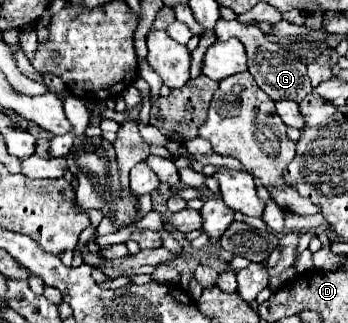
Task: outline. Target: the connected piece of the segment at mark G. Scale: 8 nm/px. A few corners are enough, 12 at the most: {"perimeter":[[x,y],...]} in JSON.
{"perimeter":[[219,19],[217,39],[245,45],[251,75],[273,101],[313,89],[307,67],[257,25]]}

